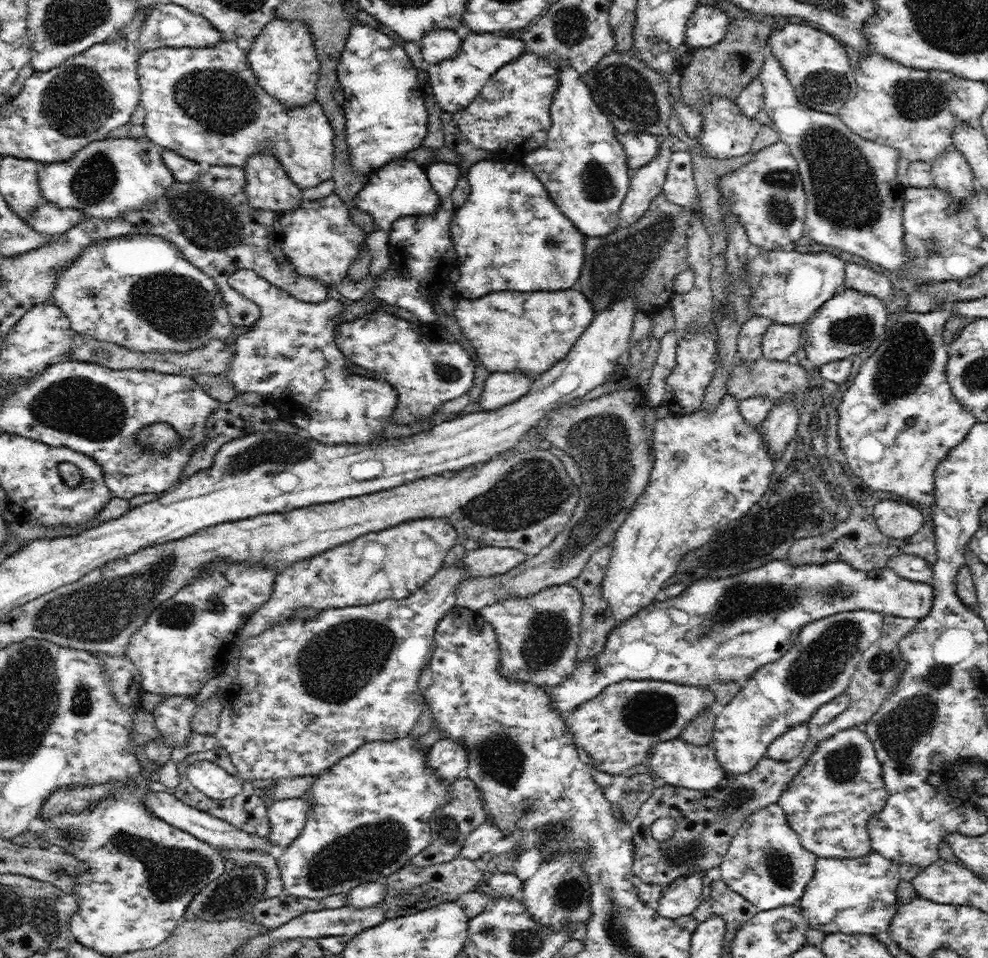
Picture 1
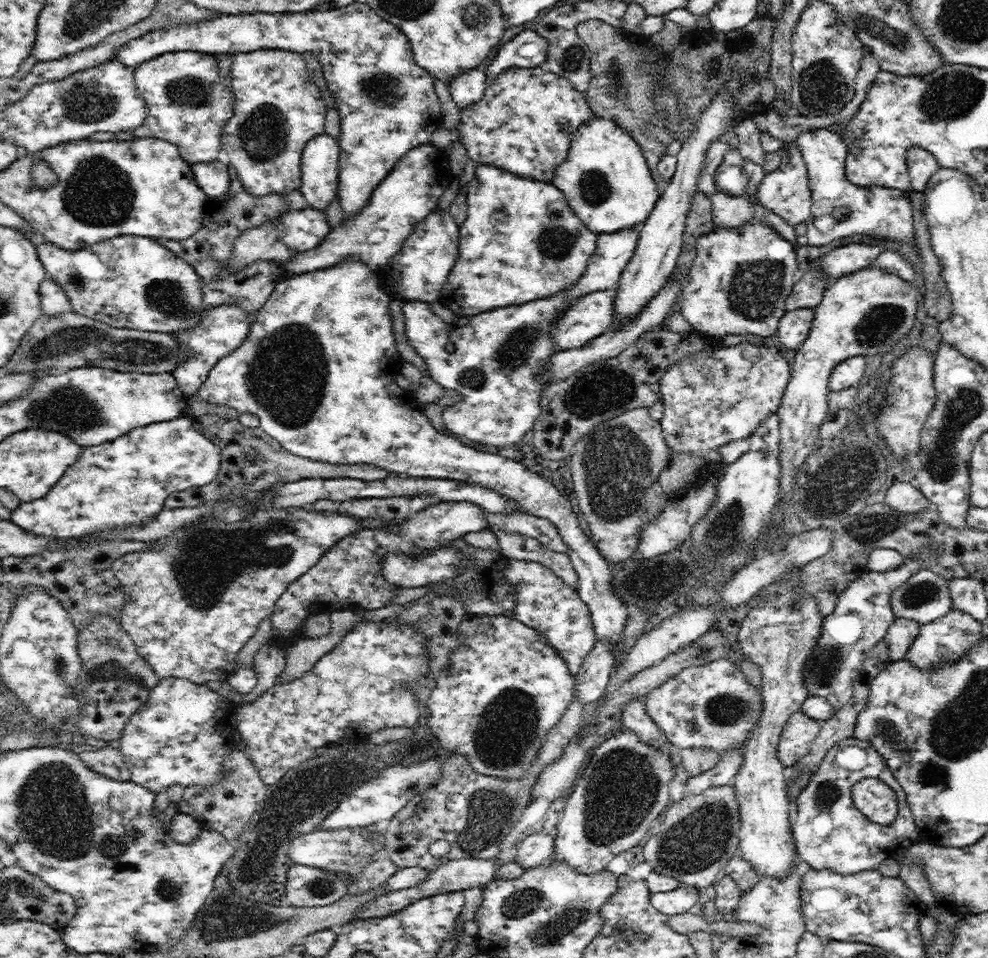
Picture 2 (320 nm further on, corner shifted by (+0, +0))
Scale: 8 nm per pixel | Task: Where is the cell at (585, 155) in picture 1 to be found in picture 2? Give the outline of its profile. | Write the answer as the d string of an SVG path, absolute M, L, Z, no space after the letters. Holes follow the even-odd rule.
M592 116L572 134L568 156L554 173L552 183L563 192L566 202L574 209L574 213L586 228L597 234L618 232L626 228L640 228L662 196L658 183L652 179L640 145L616 122L600 116Z

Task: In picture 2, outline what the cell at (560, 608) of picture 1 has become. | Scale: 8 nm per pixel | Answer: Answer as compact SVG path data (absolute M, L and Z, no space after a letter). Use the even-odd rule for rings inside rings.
M507 557L506 559L508 564L506 570L502 572L502 579L506 579L516 599L514 608L510 608L506 616L536 629L542 637L546 637L546 641L551 644L555 652L559 653L558 655L562 655L568 670L576 677L579 666L596 644L590 609L580 598L579 592L569 587L550 568L529 560L511 560Z

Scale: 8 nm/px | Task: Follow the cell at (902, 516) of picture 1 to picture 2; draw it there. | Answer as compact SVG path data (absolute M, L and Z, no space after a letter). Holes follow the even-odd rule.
M910 481L892 484L890 490L886 491L884 500L893 510L911 516L932 507L932 503L926 499L922 491L914 488Z

